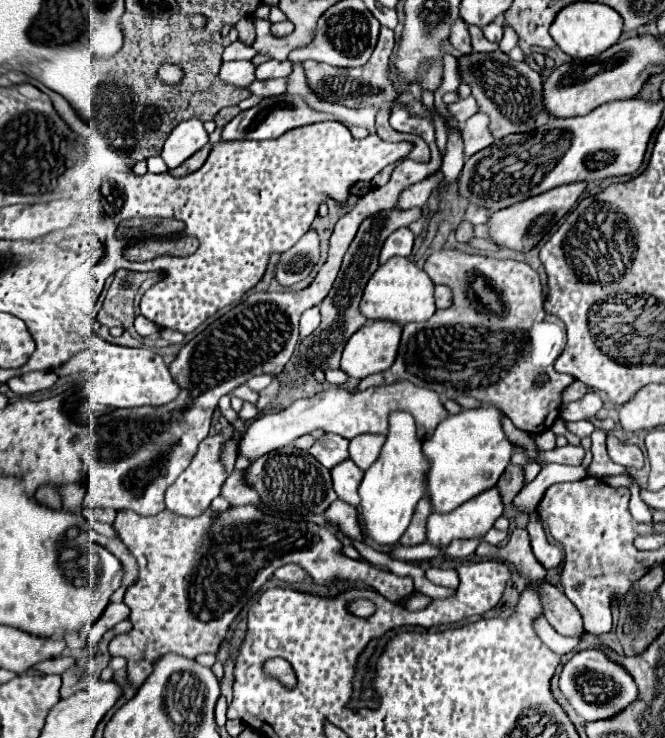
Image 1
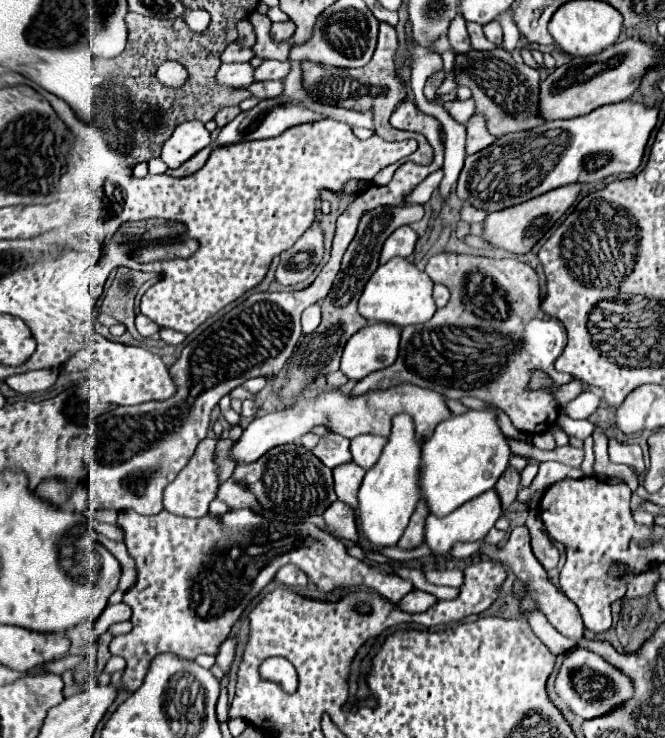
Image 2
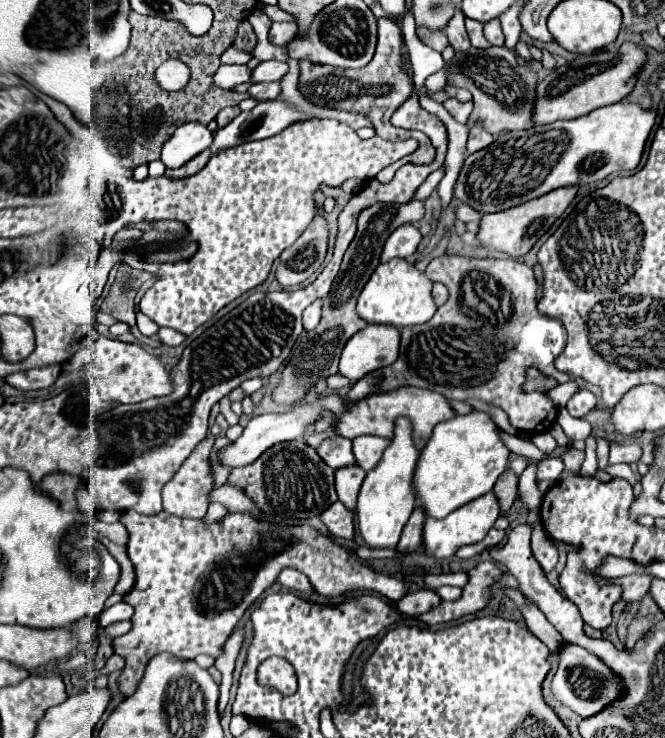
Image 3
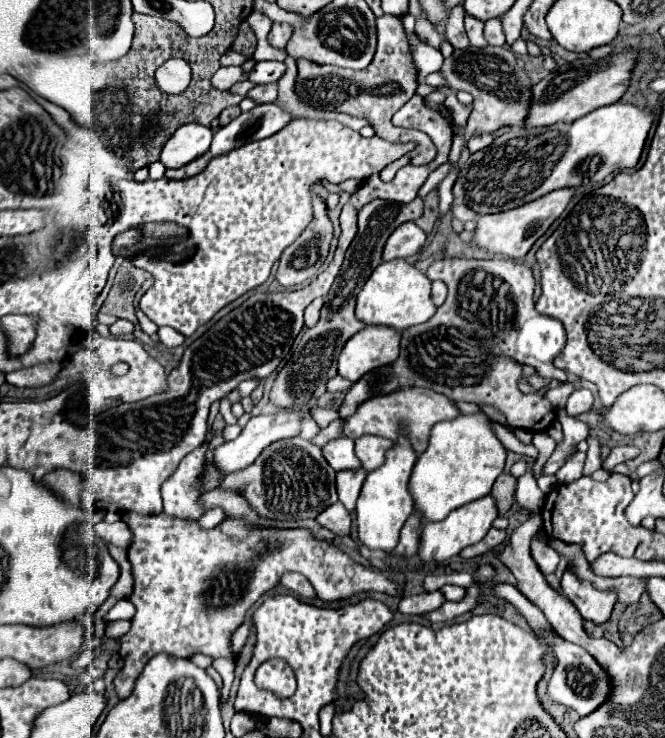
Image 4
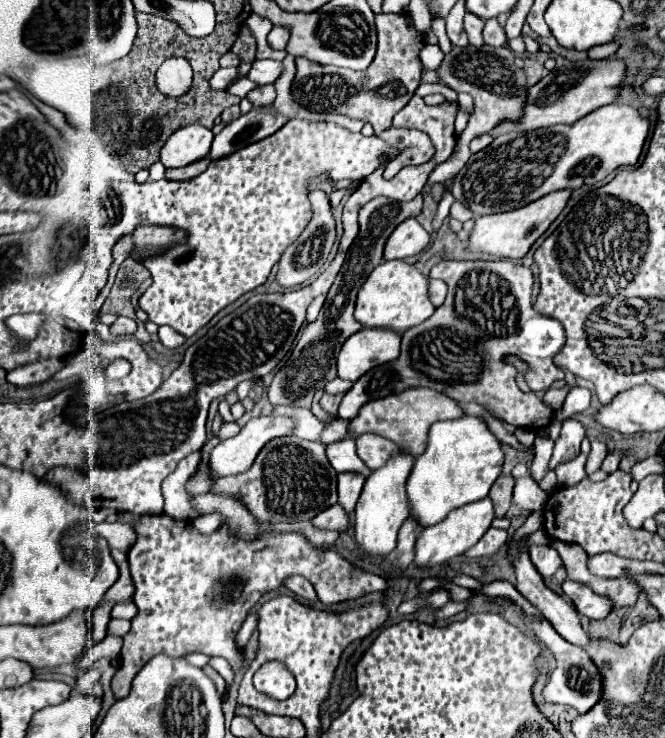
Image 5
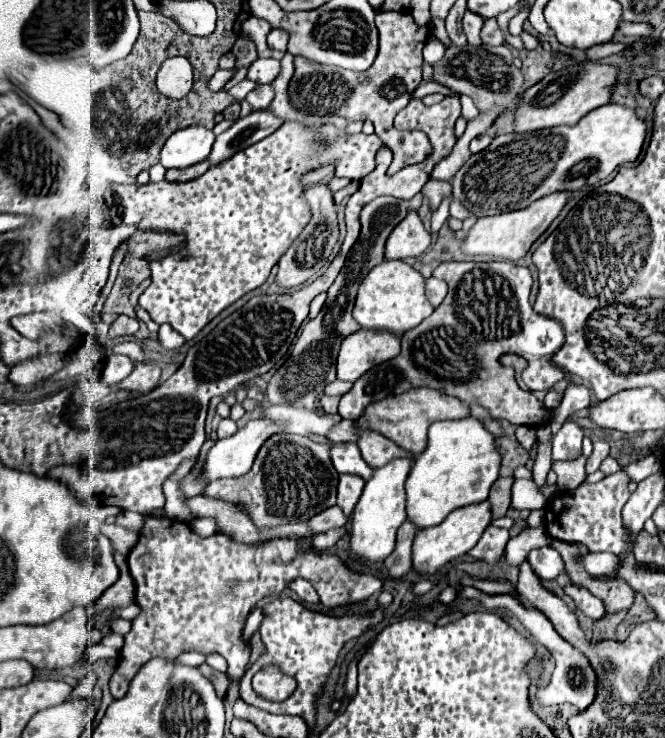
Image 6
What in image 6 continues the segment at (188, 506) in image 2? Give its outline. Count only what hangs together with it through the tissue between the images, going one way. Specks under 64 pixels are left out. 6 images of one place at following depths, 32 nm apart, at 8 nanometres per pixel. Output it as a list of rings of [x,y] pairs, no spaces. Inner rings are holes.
[[[188,460],[184,464],[180,464],[180,468],[168,478],[168,484],[164,484],[164,496],[166,496],[166,516],[172,518],[172,520],[180,520],[180,522],[190,522],[194,516],[190,514],[190,510],[186,508],[184,500],[186,496],[180,492],[178,488],[178,482],[192,470],[194,466],[194,460]]]

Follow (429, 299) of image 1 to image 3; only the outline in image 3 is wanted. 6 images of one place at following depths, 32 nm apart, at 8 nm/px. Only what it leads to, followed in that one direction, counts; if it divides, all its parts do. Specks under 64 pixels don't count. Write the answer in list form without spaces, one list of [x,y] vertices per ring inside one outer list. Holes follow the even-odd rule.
[[[394,258],[386,264],[380,264],[366,286],[362,288],[356,304],[356,312],[368,324],[390,324],[394,328],[424,324],[436,312],[436,304],[432,300],[432,280],[416,270],[402,258]]]

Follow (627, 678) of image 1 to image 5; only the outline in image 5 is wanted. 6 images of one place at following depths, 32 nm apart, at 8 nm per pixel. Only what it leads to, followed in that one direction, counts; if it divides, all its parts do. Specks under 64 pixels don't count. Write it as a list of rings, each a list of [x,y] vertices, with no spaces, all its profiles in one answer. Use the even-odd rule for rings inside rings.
[[[488,598],[488,604],[512,606],[512,608],[520,614],[520,618],[524,620],[524,624],[534,632],[536,640],[542,642],[546,648],[550,648],[550,652],[554,654],[554,658],[556,658],[556,670],[552,672],[550,682],[546,684],[546,688],[544,688],[544,692],[542,692],[542,696],[544,696],[546,702],[550,702],[550,704],[568,704],[568,706],[574,706],[580,714],[588,712],[588,710],[598,702],[600,692],[602,692],[602,680],[600,680],[600,674],[598,674],[596,666],[592,664],[590,656],[588,656],[582,648],[578,648],[578,646],[566,642],[562,636],[558,636],[556,630],[552,628],[552,624],[550,624],[548,620],[544,620],[542,616],[524,614],[524,612],[522,612],[512,600],[508,600],[508,598]]]

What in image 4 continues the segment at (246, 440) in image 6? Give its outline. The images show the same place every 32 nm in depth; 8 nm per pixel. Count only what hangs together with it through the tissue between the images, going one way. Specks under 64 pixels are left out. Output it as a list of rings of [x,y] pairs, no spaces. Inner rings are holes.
[[[280,412],[280,414],[270,414],[270,416],[256,416],[250,418],[250,422],[244,426],[244,430],[240,432],[238,438],[224,442],[222,446],[218,446],[214,450],[214,466],[222,472],[222,474],[232,474],[236,470],[244,470],[246,466],[250,466],[258,454],[272,442],[276,440],[284,440],[284,438],[292,438],[296,436],[300,430],[300,416],[296,416],[296,412]]]

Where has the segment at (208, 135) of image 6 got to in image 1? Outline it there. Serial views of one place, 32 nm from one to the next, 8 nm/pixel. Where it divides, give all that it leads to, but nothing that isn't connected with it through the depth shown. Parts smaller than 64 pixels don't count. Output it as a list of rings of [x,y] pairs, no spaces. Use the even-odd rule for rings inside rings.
[[[192,118],[180,122],[162,148],[162,158],[168,168],[178,168],[184,160],[196,154],[202,146],[208,144],[208,132],[204,130],[202,122]]]

